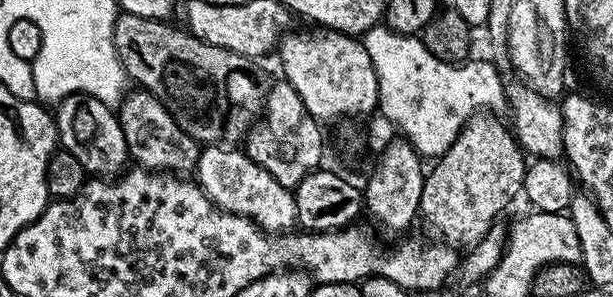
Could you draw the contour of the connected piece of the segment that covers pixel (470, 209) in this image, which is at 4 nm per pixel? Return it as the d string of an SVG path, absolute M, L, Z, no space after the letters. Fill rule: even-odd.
M490 111L475 113L458 132L458 138L450 144L448 151L433 162L434 170L431 168L427 172L420 213L423 218L426 216L431 230L442 225L442 237L450 233L450 225L458 225L458 221L474 221L474 229L478 229L478 225L482 225L482 229L491 229L501 218L498 216L513 203L514 196L523 192L528 157L507 122L505 125L498 117L501 116Z

